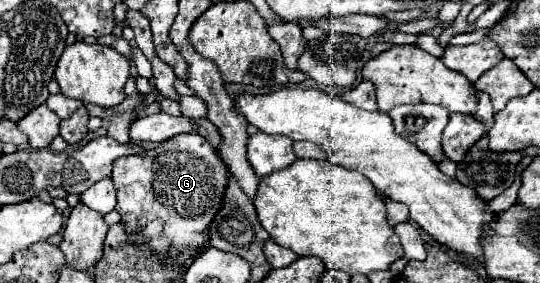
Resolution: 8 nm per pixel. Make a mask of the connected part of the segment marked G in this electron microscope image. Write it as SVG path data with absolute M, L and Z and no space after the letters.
M184 133L168 139L156 151L146 151L142 155L128 155L114 161L112 183L116 189L116 211L120 213L120 225L124 225L128 235L136 235L138 245L148 245L158 255L170 253L168 249L178 249L180 265L188 267L204 249L208 249L208 227L216 213L220 211L224 191L228 185L228 167L220 159L218 151L198 133Z

